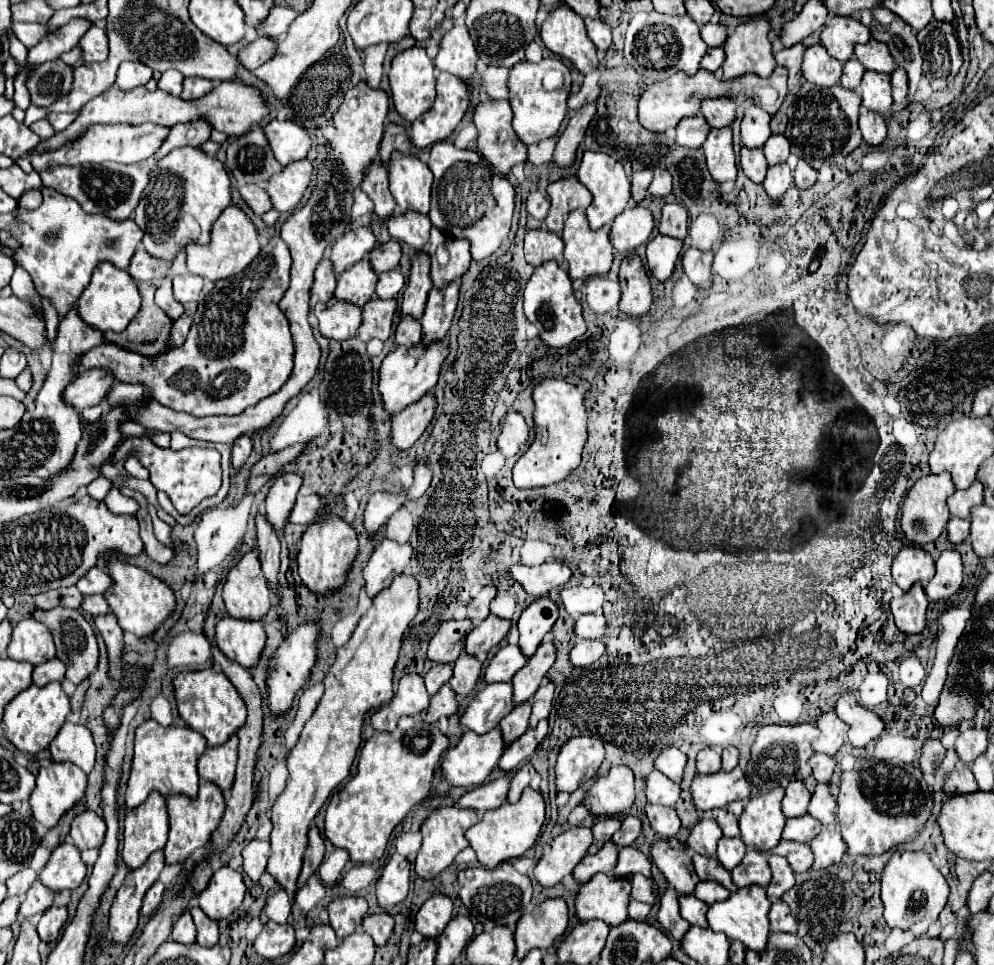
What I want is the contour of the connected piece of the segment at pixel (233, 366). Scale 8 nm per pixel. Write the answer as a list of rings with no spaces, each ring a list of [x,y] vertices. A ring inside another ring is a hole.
[[[274,237],[244,273],[216,281],[214,289],[198,303],[184,345],[162,353],[160,367],[154,357],[142,357],[104,343],[80,355],[72,369],[76,373],[84,369],[110,369],[116,381],[140,383],[162,405],[194,417],[240,415],[246,407],[280,391],[292,371],[292,335],[278,307],[290,285],[290,261],[286,243]]]

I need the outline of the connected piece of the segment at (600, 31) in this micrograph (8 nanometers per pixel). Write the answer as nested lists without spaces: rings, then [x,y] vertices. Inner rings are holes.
[[[586,17],[586,31],[588,31],[588,37],[592,39],[592,43],[600,49],[600,51],[606,51],[612,43],[612,35],[610,35],[610,27],[602,21],[602,19],[590,19]]]

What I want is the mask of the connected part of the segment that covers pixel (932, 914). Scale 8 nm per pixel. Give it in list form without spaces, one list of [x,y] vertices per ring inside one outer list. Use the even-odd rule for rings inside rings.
[[[896,851],[882,873],[882,903],[884,919],[890,929],[898,927],[910,931],[914,937],[920,937],[928,927],[938,919],[940,911],[946,905],[950,887],[942,873],[934,867],[926,853],[914,851]]]

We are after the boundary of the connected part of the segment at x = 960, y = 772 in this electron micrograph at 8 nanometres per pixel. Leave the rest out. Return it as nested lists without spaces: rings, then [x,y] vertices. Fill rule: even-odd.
[[[962,767],[962,769],[956,769],[950,773],[950,777],[946,779],[944,783],[944,793],[946,795],[968,795],[968,793],[974,793],[978,791],[978,783],[972,775],[972,771],[968,767]]]

